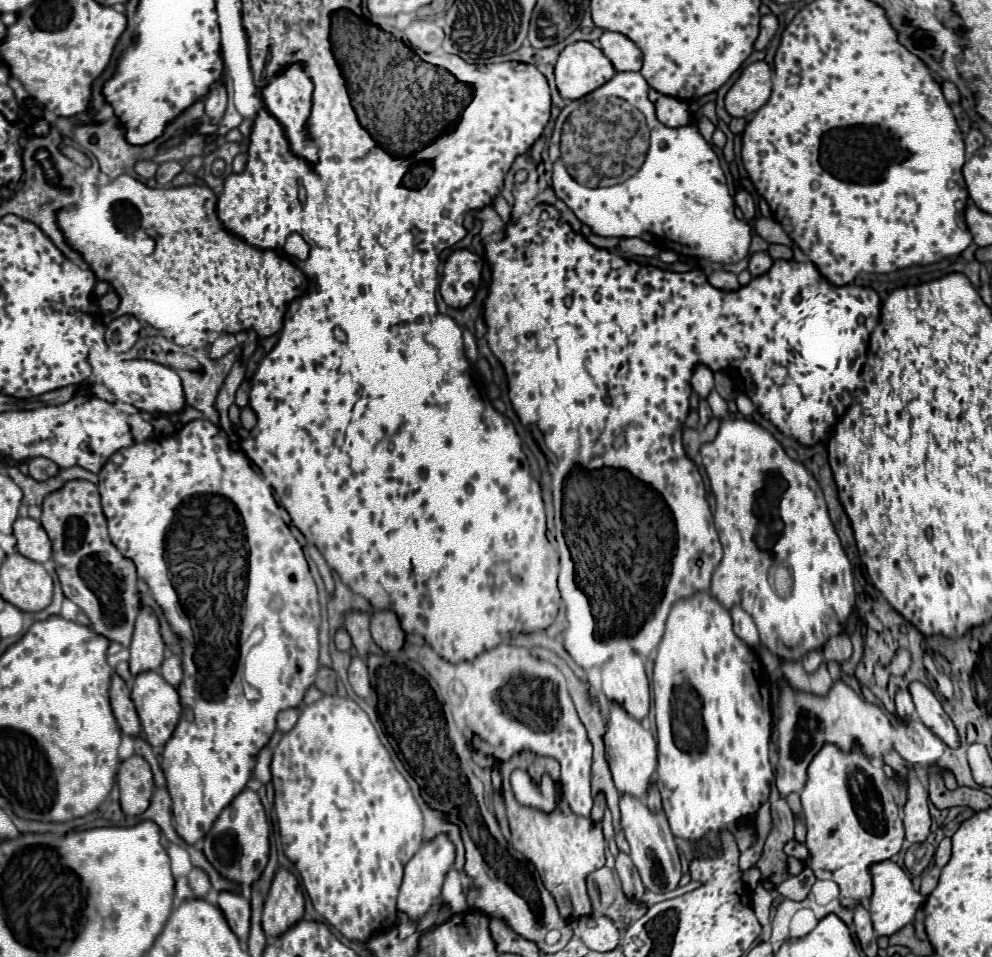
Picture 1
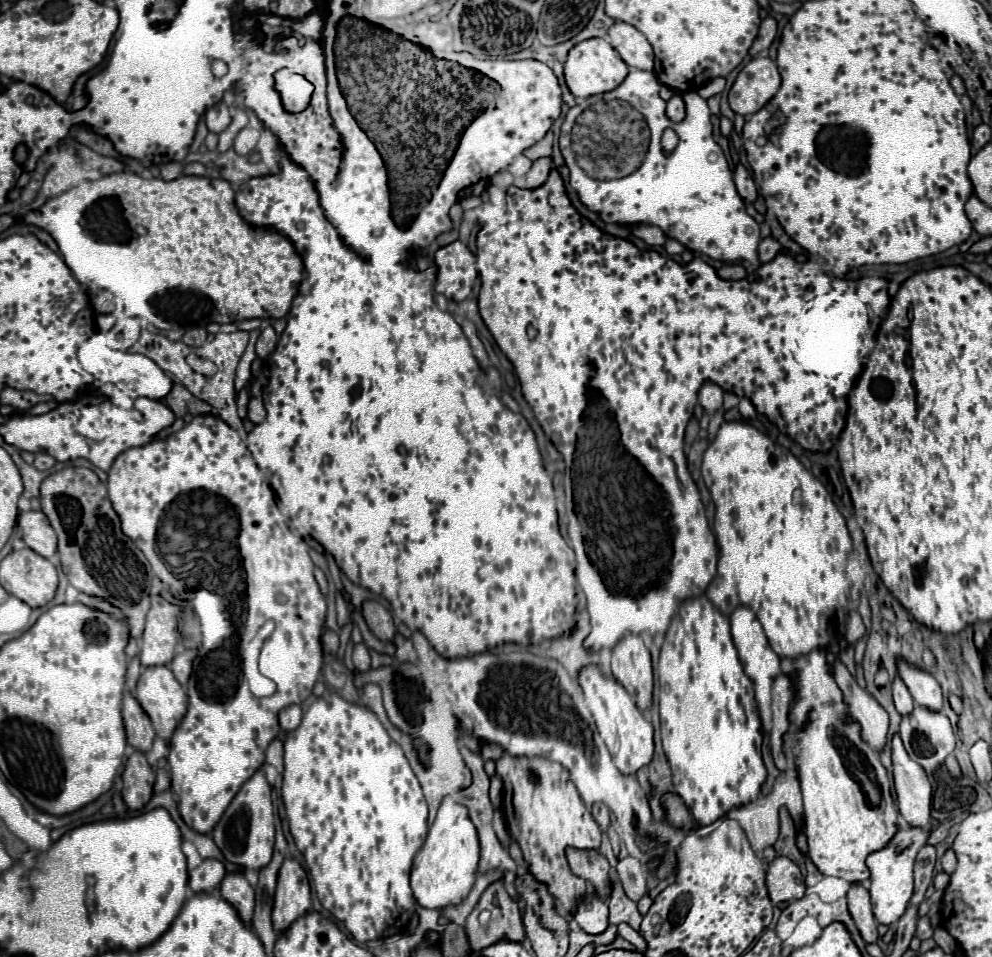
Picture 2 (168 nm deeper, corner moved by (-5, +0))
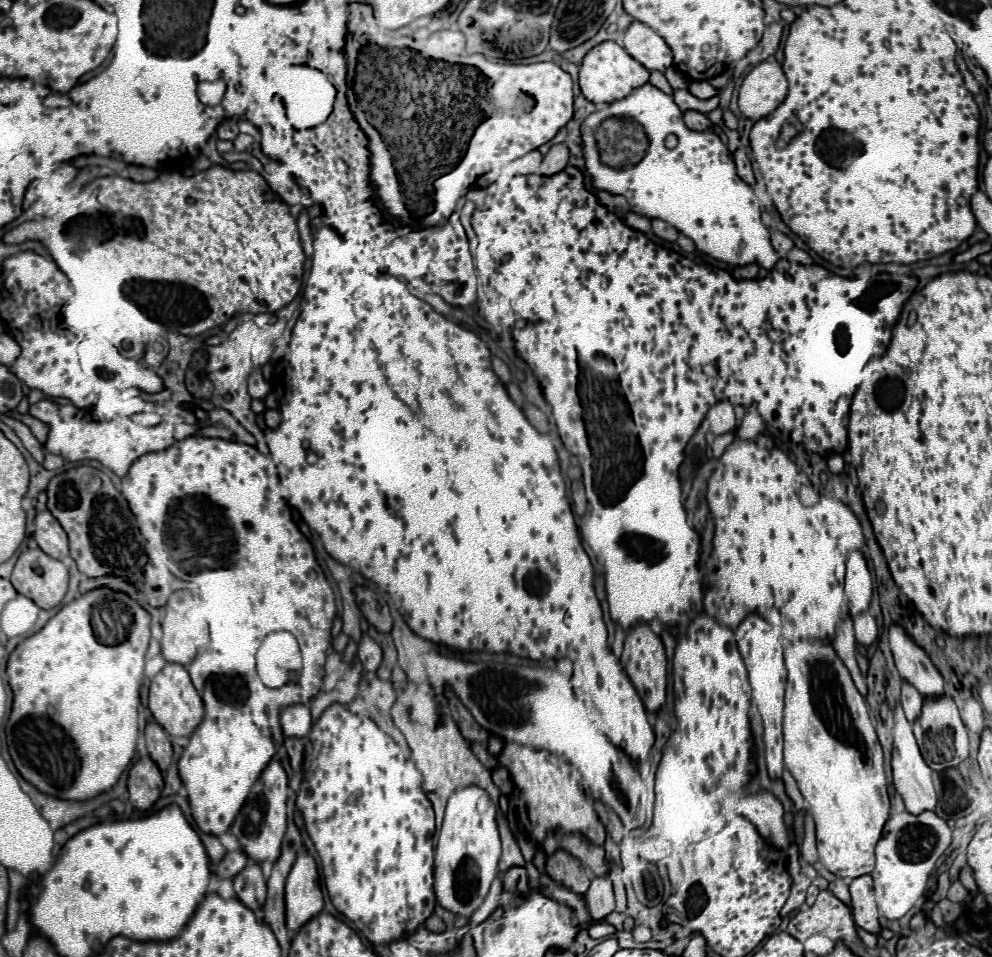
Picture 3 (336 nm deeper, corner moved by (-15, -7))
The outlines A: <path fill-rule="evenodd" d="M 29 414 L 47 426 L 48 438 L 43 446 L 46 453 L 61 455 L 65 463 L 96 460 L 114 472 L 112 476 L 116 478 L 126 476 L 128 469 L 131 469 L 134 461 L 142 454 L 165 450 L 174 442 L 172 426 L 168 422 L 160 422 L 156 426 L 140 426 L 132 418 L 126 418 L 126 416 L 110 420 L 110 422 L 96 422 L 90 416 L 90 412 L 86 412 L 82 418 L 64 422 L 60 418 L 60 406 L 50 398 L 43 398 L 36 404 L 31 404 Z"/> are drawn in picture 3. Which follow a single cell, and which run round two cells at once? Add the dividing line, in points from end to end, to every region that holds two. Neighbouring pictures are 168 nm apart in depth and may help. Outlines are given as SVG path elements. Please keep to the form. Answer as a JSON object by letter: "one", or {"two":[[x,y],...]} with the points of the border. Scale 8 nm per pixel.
{"A":"one"}

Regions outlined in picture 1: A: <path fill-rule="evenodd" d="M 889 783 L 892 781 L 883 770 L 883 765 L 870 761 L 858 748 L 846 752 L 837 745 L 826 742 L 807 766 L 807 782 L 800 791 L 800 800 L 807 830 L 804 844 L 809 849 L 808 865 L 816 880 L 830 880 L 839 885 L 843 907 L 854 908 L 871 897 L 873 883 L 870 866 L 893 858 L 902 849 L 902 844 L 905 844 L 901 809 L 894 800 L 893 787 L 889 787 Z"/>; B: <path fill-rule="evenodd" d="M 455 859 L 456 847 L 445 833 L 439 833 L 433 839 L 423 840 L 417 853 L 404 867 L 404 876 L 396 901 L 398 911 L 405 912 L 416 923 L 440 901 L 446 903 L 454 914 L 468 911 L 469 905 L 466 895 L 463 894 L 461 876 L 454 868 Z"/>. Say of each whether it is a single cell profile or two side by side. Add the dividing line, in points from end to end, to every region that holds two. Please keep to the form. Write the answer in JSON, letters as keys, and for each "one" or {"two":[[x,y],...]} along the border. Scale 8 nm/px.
{"A":"one","B":{"two":[[453,868],[444,878],[439,895],[441,900]]}}

